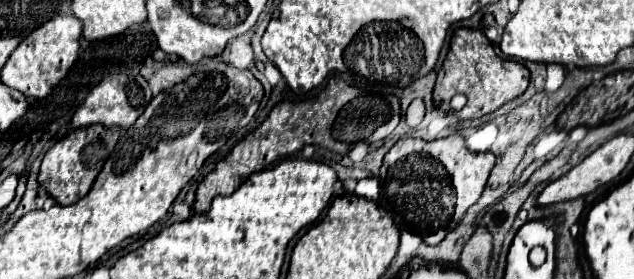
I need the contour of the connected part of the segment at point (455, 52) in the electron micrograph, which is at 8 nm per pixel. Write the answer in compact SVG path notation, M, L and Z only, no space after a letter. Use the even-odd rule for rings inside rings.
M458 27L452 33L448 57L436 79L434 105L442 111L450 111L450 99L456 93L462 93L468 99L466 109L470 111L470 115L480 117L480 115L496 111L506 101L522 95L528 87L528 81L530 81L530 71L526 69L526 65L498 57L482 29Z

